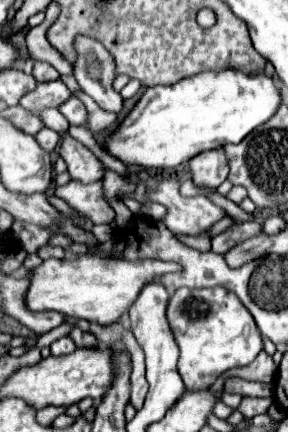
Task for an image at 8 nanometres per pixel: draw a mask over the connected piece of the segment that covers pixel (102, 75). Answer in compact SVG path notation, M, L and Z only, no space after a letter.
M78 36L76 38L78 60L74 64L74 78L80 88L94 98L94 102L106 112L122 112L122 96L112 90L114 80L114 60L104 50L104 46L92 38Z

